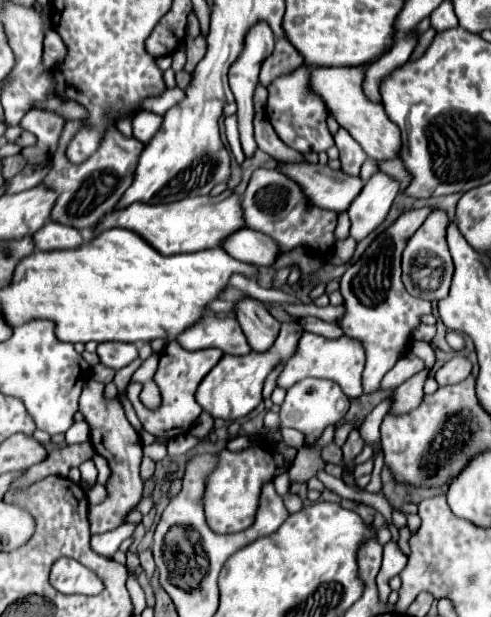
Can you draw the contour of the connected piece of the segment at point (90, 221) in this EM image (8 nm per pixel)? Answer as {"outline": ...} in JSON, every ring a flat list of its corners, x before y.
{"outline":[[78,120,66,122,64,132,58,142,58,150,52,156,54,168,50,170,50,174,44,180,46,186,60,192,60,196,54,204,54,210,52,210,52,220,78,228,78,230,92,228,104,214,108,214,118,204,118,198,124,196,124,192,130,188,130,182,134,180,138,156,142,154,142,148,144,148,144,144,140,140,136,140,134,136,126,138,116,126,110,126,110,128,106,128,98,150,86,162,72,164,66,158,66,148,68,148,72,136,76,132,80,132,84,126,86,124,82,124]]}

